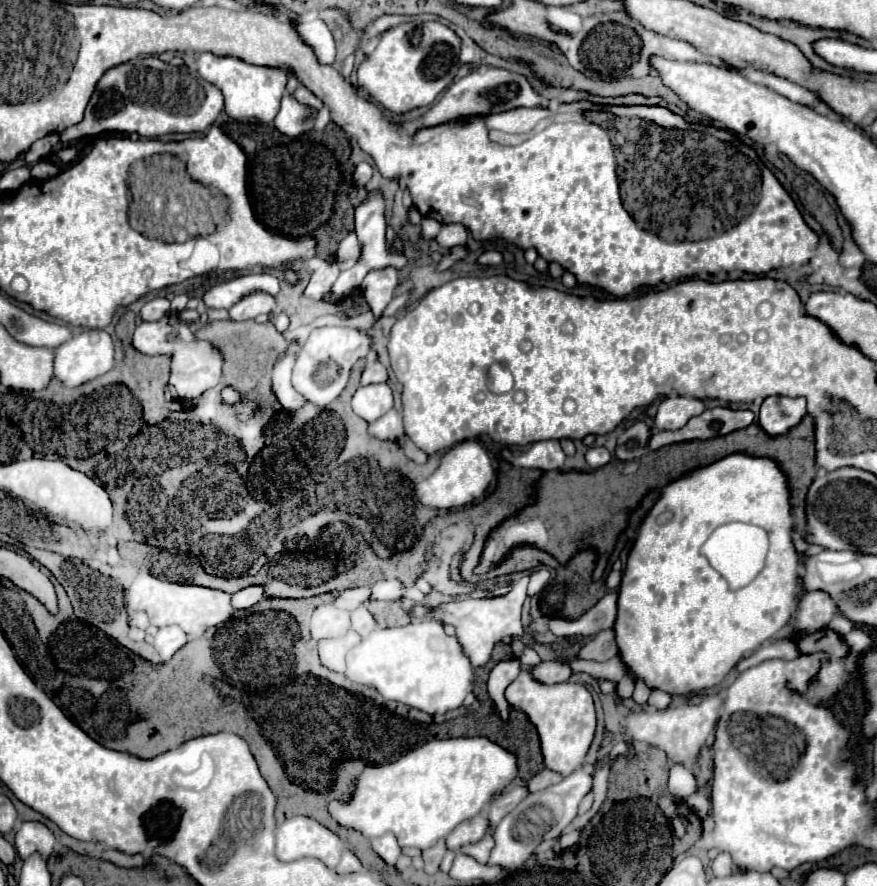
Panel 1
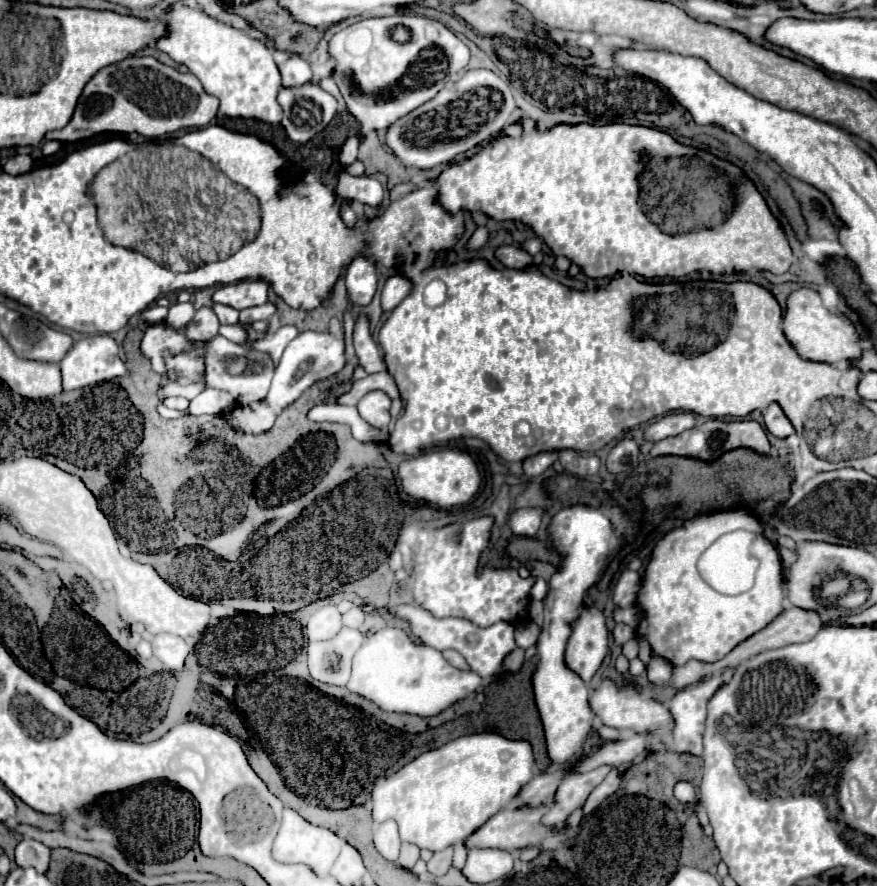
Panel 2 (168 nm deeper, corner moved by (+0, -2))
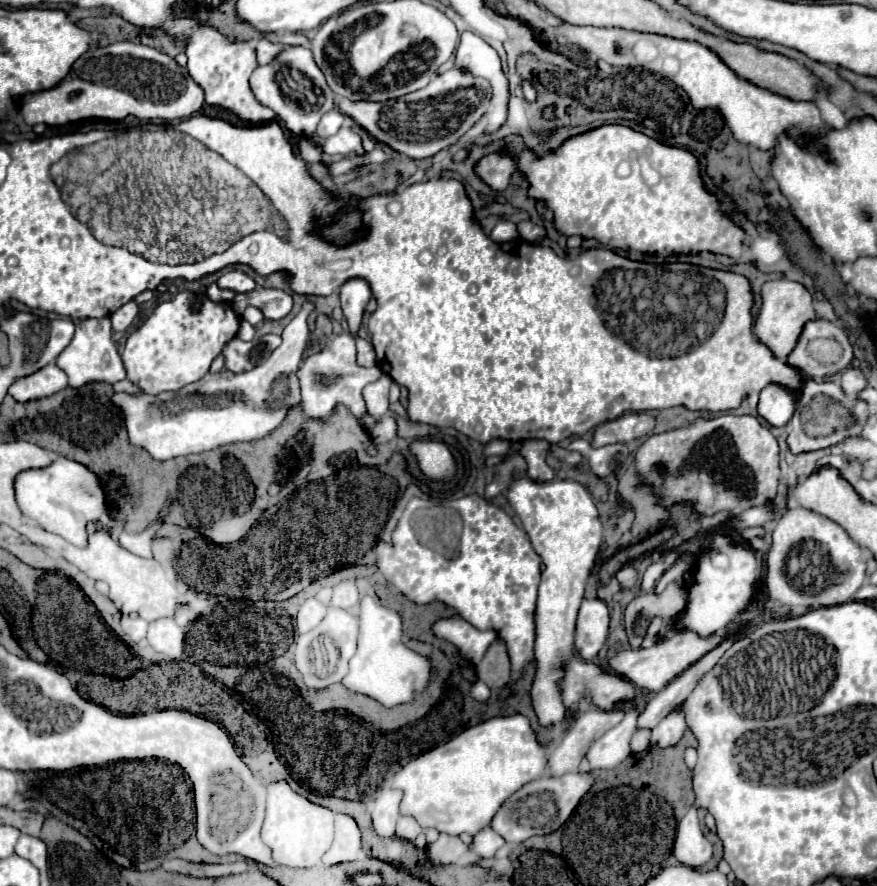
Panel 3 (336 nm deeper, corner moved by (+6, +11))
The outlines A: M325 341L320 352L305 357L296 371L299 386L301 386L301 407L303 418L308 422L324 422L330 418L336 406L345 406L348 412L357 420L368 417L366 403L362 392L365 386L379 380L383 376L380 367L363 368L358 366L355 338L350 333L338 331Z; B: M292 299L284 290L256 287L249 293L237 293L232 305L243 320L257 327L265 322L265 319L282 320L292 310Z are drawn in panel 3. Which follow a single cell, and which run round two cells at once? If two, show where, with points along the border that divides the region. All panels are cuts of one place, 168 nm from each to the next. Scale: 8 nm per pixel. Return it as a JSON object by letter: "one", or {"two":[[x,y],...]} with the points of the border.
{"A":"one","B":{"two":[[242,315],[243,310],[248,305],[255,305],[261,310],[265,318]]}}

